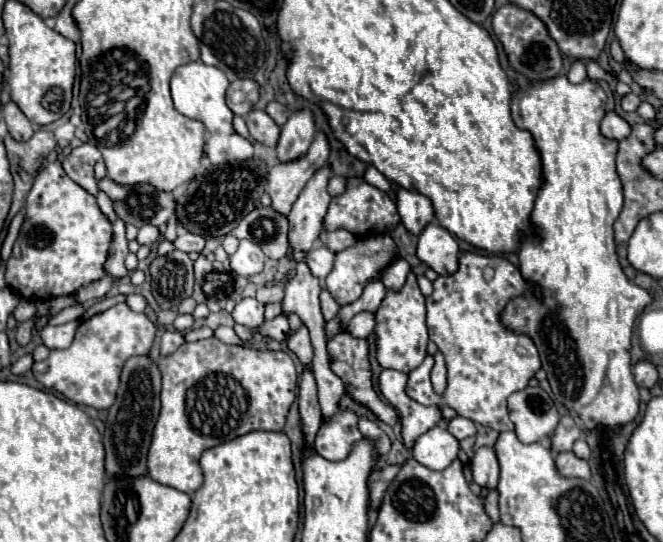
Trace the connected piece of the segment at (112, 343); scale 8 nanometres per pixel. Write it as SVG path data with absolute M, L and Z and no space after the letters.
M118 304L102 314L82 320L74 342L66 350L50 350L50 356L32 366L34 378L48 390L60 392L78 406L108 410L120 386L120 372L128 358L148 356L156 338L156 324L146 312L132 312L128 304Z

